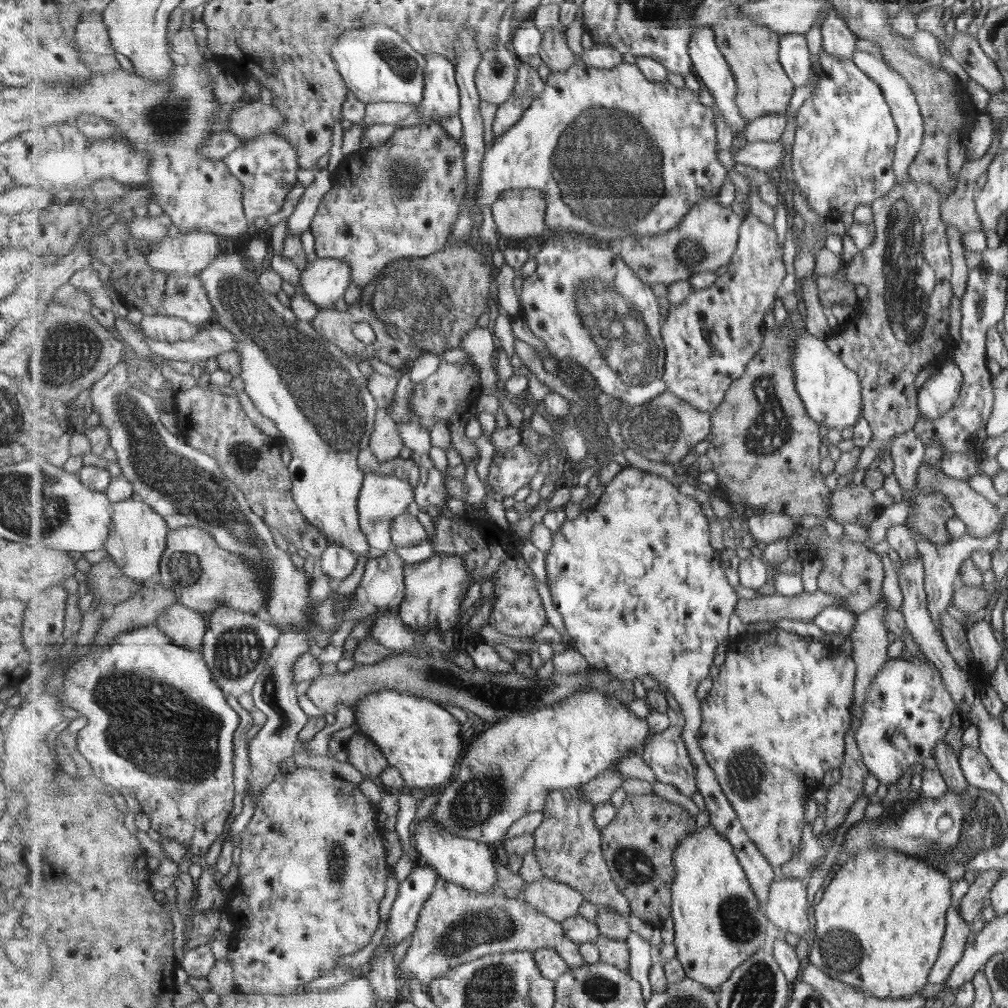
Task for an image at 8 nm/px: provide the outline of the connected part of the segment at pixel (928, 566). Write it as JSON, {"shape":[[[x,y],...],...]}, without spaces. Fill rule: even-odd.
{"shape":[[[1002,515],[1002,520],[1000,520],[997,530],[992,536],[988,536],[988,538],[974,538],[974,536],[970,536],[970,534],[966,533],[964,536],[960,536],[958,540],[951,541],[946,545],[934,545],[930,543],[926,537],[922,537],[922,535],[916,531],[916,526],[912,527],[912,525],[910,525],[910,519],[906,517],[906,528],[910,530],[910,534],[912,534],[912,538],[914,538],[914,544],[918,547],[920,560],[925,570],[924,588],[927,595],[927,606],[931,613],[932,622],[936,625],[938,631],[941,629],[940,616],[950,607],[961,564],[966,558],[971,556],[974,550],[978,550],[979,548],[984,548],[984,550],[990,553],[997,550],[1004,517],[1005,515]]]}

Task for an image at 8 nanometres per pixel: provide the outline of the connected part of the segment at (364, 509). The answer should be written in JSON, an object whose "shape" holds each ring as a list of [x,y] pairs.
{"shape":[[[368,472],[366,482],[359,499],[360,524],[370,544],[380,550],[393,550],[396,546],[392,538],[392,527],[398,516],[408,513],[410,506],[417,502],[416,487],[410,482],[393,475]]]}

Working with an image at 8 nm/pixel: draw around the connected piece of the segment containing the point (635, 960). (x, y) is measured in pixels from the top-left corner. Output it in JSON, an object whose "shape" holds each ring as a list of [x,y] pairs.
{"shape":[[[633,932],[627,942],[631,951],[630,974],[643,984],[645,998],[650,1002],[655,993],[651,984],[651,971],[657,961],[657,950],[638,932]]]}

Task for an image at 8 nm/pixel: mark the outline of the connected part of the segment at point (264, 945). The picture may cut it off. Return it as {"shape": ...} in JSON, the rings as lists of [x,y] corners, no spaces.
{"shape":[[[316,768],[297,769],[293,773],[284,773],[275,778],[268,788],[263,790],[259,798],[258,810],[255,811],[251,822],[246,826],[242,835],[243,850],[240,865],[240,880],[234,892],[230,895],[229,915],[236,926],[233,935],[233,947],[228,960],[234,966],[235,980],[238,990],[246,994],[277,994],[294,995],[299,988],[306,987],[308,983],[326,977],[328,973],[338,968],[338,960],[348,955],[360,953],[374,940],[376,932],[380,930],[383,921],[383,902],[387,897],[388,881],[391,868],[388,866],[388,850],[384,844],[384,831],[377,825],[376,819],[379,811],[372,800],[360,790],[358,783],[341,778],[340,774],[325,772]]]}

